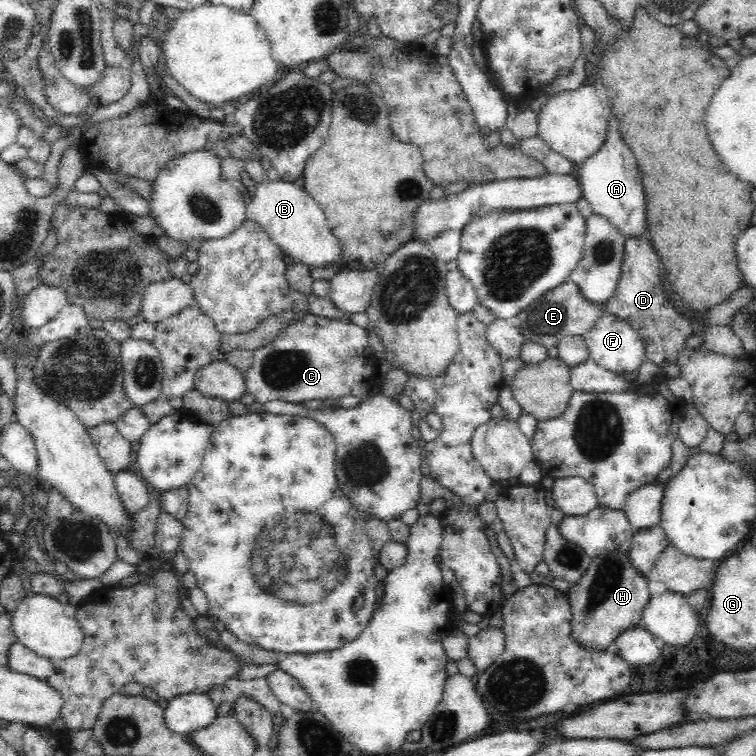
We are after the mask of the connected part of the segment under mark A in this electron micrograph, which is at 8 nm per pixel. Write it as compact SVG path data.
M609 113L608 132L601 150L578 168L581 192L588 200L594 213L604 216L627 238L640 238L648 232L646 224L646 202L640 182L640 172L636 168L636 158L621 139L617 130L617 120Z

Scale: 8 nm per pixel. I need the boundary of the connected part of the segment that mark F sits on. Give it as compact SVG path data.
M604 312L594 323L590 331L582 336L589 350L589 357L602 368L615 372L624 377L633 378L637 368L646 360L643 340L628 323L620 317Z

